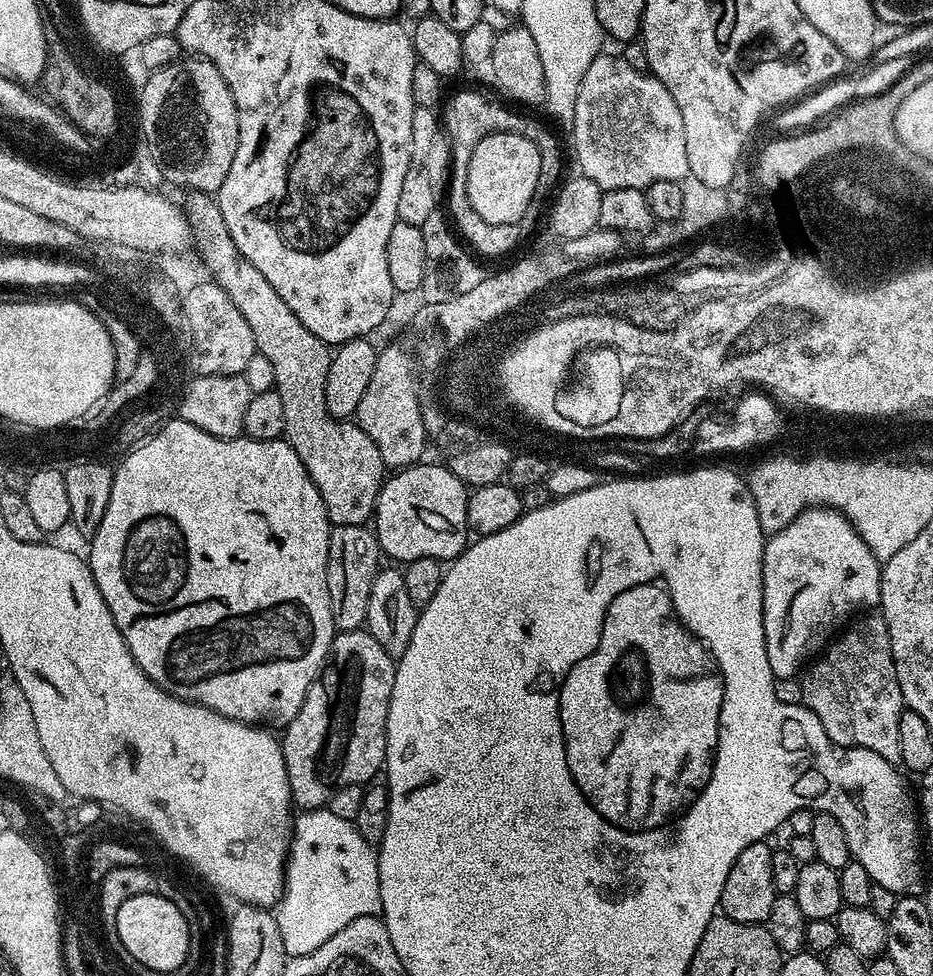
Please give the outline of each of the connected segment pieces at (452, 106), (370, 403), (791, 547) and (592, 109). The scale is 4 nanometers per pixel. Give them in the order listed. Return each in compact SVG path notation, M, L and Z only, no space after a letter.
M456 92L452 97L450 96L447 97L442 108L442 127L448 137L450 149L450 175L446 189L446 212L449 217L453 218L460 211L465 211L464 191L466 190L466 170L470 166L470 154L474 154L474 146L478 146L478 142L482 142L482 138L490 134L509 132L510 134L522 134L522 138L530 138L530 142L534 142L534 146L538 146L540 151L541 173L548 174L548 172L559 170L560 144L552 137L550 129L543 128L538 121L531 120L528 116L523 116L520 113L523 111L513 110L507 103L495 104L494 101L487 100L480 92Z
M392 344L389 348L381 347L376 354L374 374L370 378L370 386L366 386L366 394L362 394L362 402L358 402L354 420L366 434L370 436L381 455L385 469L399 470L409 468L417 463L424 452L426 437L423 428L422 414L419 412L419 394L417 392L414 356L404 348Z
M805 508L781 532L773 532L767 537L762 566L762 622L766 658L770 658L770 670L777 680L793 679L796 671L800 667L803 669L829 643L830 637L845 621L879 605L881 567L881 561L874 558L844 513L835 508Z
M601 54L590 62L578 98L574 102L574 118L570 125L572 148L580 163L579 175L590 178L603 191L649 188L654 182L681 182L689 176L686 162L686 130L682 130L682 113L670 98L670 90L647 71L634 70L619 55Z

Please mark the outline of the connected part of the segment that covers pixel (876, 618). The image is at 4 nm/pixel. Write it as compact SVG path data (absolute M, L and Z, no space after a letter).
M864 614L852 623L823 649L819 659L807 669L808 677L802 680L802 703L816 715L818 722L822 722L822 730L826 730L833 744L874 750L874 754L882 754L886 762L899 765L898 718L905 712L906 705L894 670L890 634L884 617L879 614Z

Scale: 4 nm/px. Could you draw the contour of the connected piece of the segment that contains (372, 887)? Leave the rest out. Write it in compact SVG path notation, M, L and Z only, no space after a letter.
M327 806L301 811L294 820L292 850L288 854L288 863L284 874L284 894L280 897L274 908L274 915L278 922L278 930L282 934L282 946L284 947L285 957L301 956L302 954L310 954L310 950L318 950L318 946L322 946L322 942L327 942L329 938L334 938L334 934L338 934L338 930L344 929L345 926L350 926L350 922L354 922L354 918L380 916L381 906L382 898L380 897L380 883L378 882L377 849L373 847L373 845L368 844L366 838L362 838L362 834L358 834L358 830L353 821L347 820L346 818L338 818L338 814L334 814Z

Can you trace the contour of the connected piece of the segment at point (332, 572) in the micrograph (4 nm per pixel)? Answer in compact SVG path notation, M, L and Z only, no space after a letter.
M360 524L332 528L328 543L326 586L330 590L332 617L339 631L354 632L365 627L370 606L370 586L374 586L374 578L381 567L380 543L376 541L376 533L371 527Z

